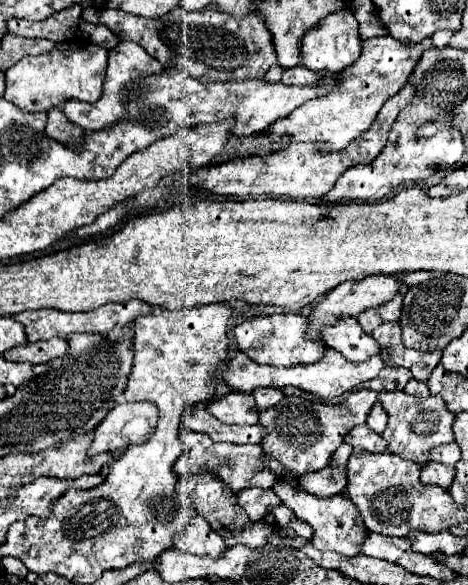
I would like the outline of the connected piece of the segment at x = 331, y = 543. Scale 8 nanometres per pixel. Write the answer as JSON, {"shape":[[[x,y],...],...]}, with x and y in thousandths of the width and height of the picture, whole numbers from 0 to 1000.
{"shape":[[[588,827],[583,838],[600,851],[600,858],[613,862],[630,875],[630,882],[639,889],[656,892],[669,903],[673,916],[665,926],[673,930],[673,937],[682,937],[686,944],[712,940],[733,950],[767,947],[767,923],[776,923],[776,916],[784,916],[784,903],[767,882],[767,872],[741,848],[720,844],[707,851],[677,851],[677,848],[665,848],[660,841],[647,841],[643,834],[613,834],[613,827]]]}

